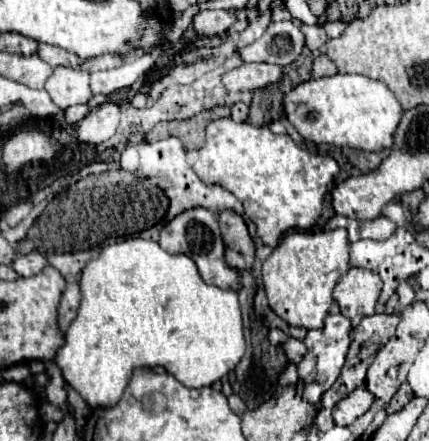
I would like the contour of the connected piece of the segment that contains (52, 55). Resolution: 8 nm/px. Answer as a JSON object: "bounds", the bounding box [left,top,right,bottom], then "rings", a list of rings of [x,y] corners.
{"bounds":[38,43,84,69],"rings":[[[40,43],[40,45],[38,45],[38,55],[40,55],[46,63],[50,63],[52,67],[62,65],[62,67],[78,69],[78,67],[84,63],[84,59],[80,59],[78,55],[68,53],[68,51],[64,51],[64,49],[60,49],[60,47],[54,47],[54,45],[46,45],[46,43]]]}

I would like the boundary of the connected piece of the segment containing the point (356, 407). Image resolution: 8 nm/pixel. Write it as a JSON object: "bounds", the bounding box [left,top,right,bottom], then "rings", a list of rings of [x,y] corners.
{"bounds":[334,387,374,425],"rings":[[[358,387],[354,389],[348,397],[344,397],[336,409],[334,409],[334,421],[336,425],[352,425],[358,417],[362,417],[370,405],[374,403],[374,395],[366,389],[366,387]]]}

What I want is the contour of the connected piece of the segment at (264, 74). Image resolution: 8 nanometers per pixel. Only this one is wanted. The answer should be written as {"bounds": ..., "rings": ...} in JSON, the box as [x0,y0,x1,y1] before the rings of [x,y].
{"bounds":[222,63,284,91],"rings":[[[244,63],[242,67],[226,73],[222,77],[224,85],[230,91],[254,91],[264,89],[268,85],[280,83],[284,77],[284,67],[280,65],[268,65],[268,63]]]}

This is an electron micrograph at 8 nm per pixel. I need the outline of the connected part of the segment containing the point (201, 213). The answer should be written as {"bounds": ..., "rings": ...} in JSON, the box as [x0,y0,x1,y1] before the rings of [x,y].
{"bounds":[160,207,240,289],"rings":[[[196,207],[196,209],[184,211],[178,217],[174,217],[168,225],[162,227],[160,245],[168,253],[184,253],[184,255],[192,257],[194,263],[198,265],[198,271],[200,271],[202,279],[208,285],[216,285],[220,289],[238,289],[240,273],[226,267],[226,263],[224,263],[224,243],[222,243],[220,227],[218,227],[218,217],[214,213],[210,213],[208,209]]]}

